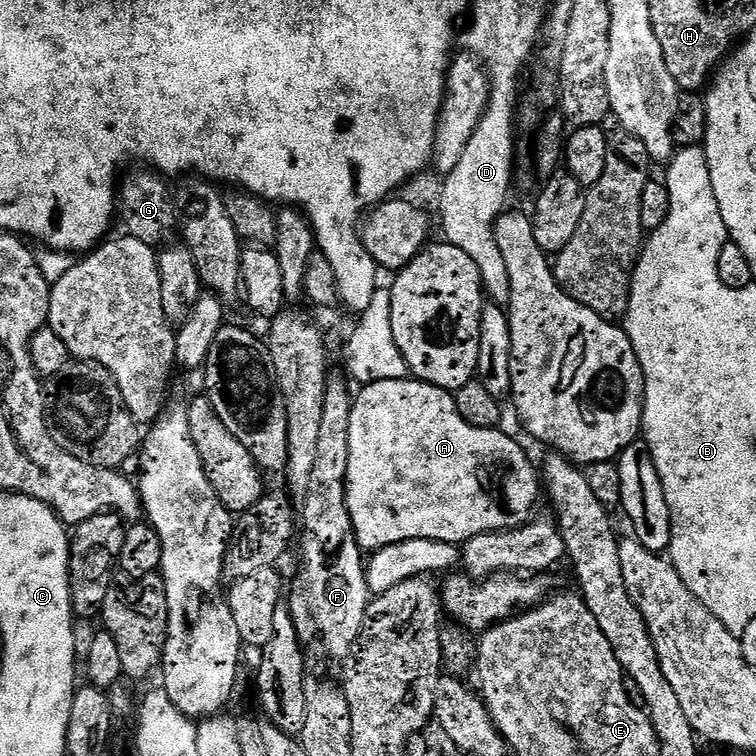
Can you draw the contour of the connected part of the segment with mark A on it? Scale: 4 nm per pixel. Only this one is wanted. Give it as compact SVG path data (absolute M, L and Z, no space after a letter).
M405 378L400 380L374 381L365 384L355 393L350 414L350 442L348 443L348 479L344 482L344 497L348 503L348 513L354 526L356 540L361 549L374 553L380 548L394 546L398 542L410 542L414 538L441 540L460 546L473 540L478 534L487 532L505 532L511 528L520 528L533 519L532 511L542 496L542 476L532 465L530 457L524 453L524 448L512 436L493 428L478 428L471 419L464 420L460 408L456 405L457 397L425 380Z

